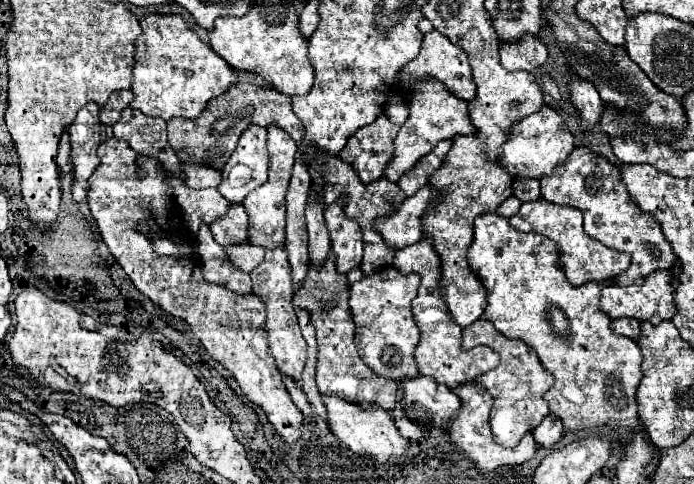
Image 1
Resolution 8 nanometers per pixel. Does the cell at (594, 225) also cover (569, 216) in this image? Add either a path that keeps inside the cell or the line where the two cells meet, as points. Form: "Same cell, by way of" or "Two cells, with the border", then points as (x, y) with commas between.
Two cells, with the border (541, 198), (545, 198), (547, 201), (557, 205), (570, 205), (579, 209), (583, 216), (585, 233), (594, 237), (603, 245), (623, 253)

